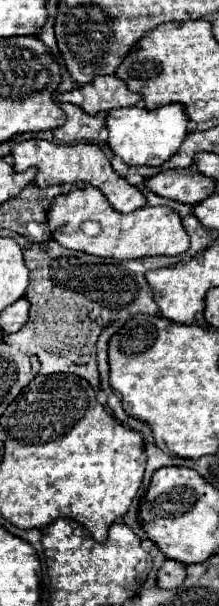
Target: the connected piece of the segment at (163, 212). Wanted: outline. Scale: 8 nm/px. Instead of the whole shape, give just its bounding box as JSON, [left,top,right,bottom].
[48,188,190,258]

